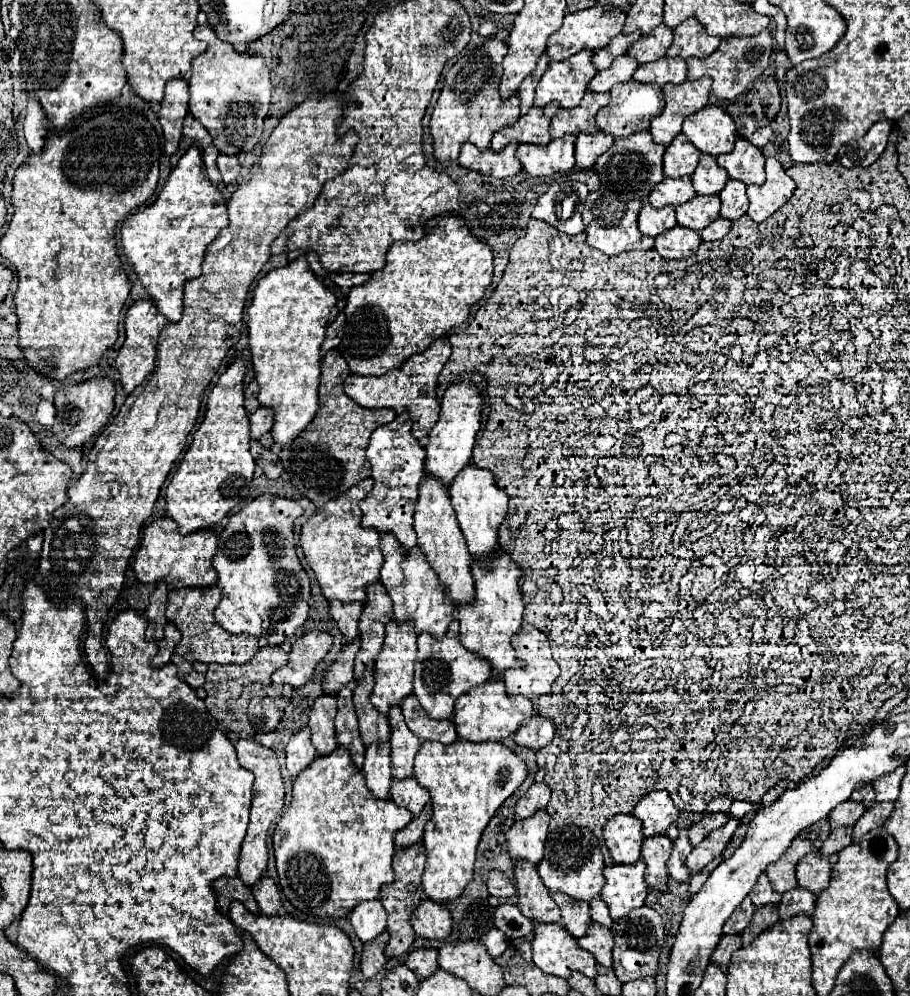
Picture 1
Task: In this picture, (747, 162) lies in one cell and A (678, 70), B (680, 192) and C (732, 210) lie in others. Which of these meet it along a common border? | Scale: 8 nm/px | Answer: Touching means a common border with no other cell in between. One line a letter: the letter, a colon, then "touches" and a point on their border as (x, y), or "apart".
A: apart
B: apart
C: touches (739, 180)

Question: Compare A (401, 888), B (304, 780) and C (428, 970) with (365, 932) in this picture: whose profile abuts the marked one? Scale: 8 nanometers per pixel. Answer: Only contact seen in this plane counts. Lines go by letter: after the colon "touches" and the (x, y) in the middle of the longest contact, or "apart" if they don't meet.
A: touches (384, 911)
B: touches (360, 903)
C: apart

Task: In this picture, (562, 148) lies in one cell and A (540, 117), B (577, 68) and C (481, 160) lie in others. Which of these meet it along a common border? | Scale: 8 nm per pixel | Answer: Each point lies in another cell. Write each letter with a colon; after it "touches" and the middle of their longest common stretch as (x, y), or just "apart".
A: touches (535, 143)
B: apart
C: touches (517, 157)

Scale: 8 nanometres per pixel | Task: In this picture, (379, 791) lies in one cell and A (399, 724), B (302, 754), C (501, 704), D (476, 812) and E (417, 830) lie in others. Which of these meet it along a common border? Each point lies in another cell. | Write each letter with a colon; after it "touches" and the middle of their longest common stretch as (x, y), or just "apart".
A: touches (390, 761)
B: apart
C: apart
D: apart
E: apart

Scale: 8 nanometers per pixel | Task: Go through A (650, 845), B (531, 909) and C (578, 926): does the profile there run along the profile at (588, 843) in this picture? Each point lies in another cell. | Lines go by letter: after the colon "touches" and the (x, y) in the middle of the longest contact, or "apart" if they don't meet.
A: apart
B: touches (542, 880)
C: touches (572, 897)

